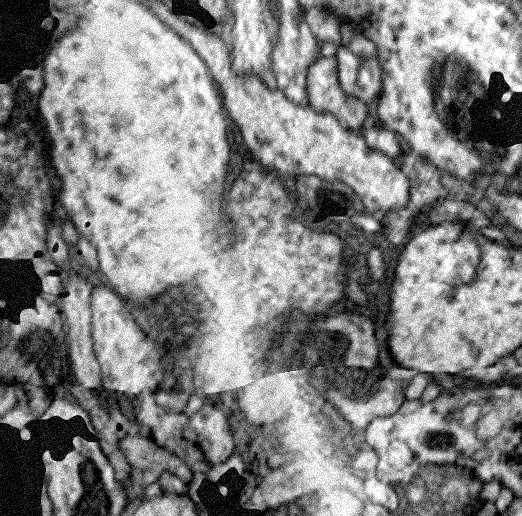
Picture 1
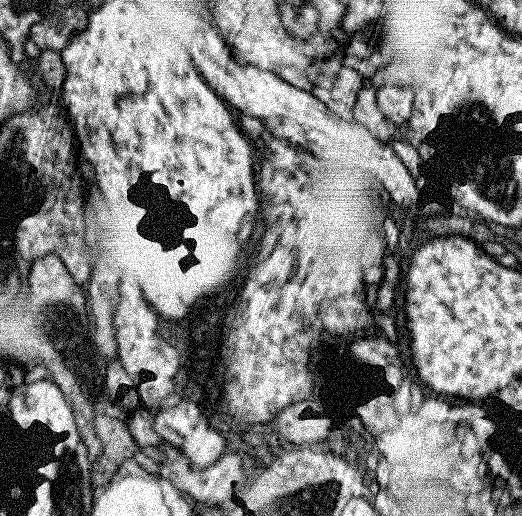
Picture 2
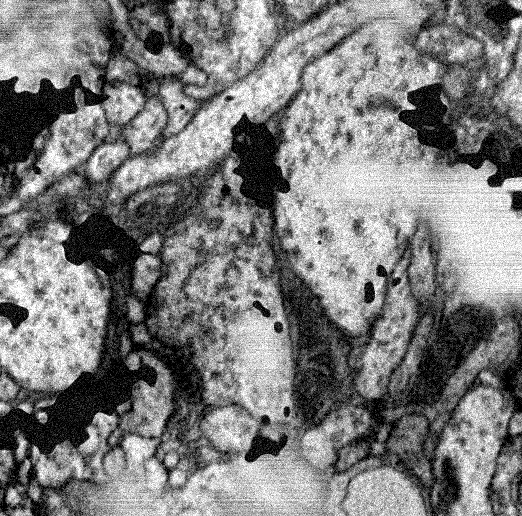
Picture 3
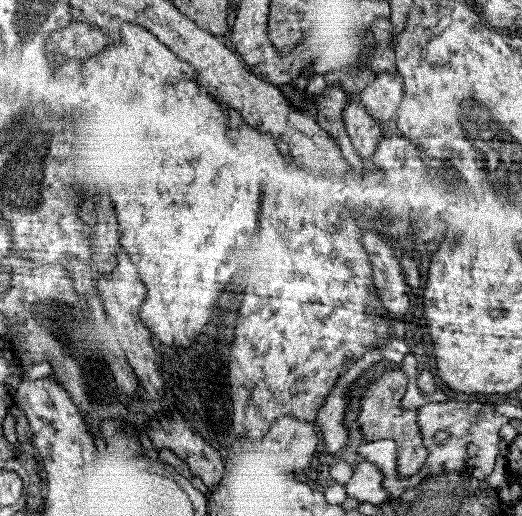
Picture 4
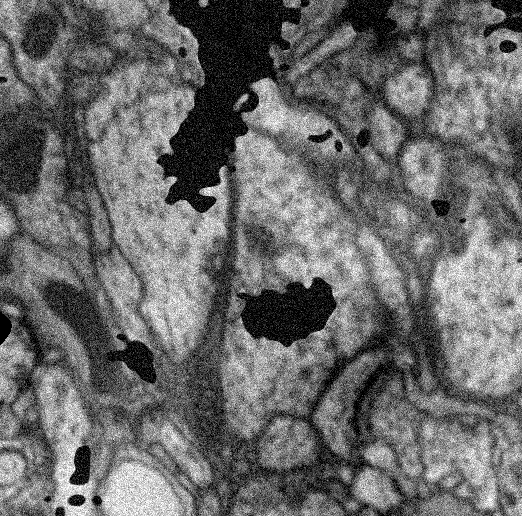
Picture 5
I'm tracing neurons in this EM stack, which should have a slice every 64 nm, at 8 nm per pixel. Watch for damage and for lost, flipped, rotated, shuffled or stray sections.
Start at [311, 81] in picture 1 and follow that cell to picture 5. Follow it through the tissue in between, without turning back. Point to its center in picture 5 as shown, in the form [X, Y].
[388, 131]

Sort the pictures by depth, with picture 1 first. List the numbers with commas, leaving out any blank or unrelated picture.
1, 2, 3, 4, 5

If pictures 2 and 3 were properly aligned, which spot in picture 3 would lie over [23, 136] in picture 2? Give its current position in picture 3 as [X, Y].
[500, 146]

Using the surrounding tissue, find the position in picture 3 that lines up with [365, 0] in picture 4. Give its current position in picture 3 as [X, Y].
[136, 8]

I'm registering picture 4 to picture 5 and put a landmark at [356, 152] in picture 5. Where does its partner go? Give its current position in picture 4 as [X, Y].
[340, 157]

